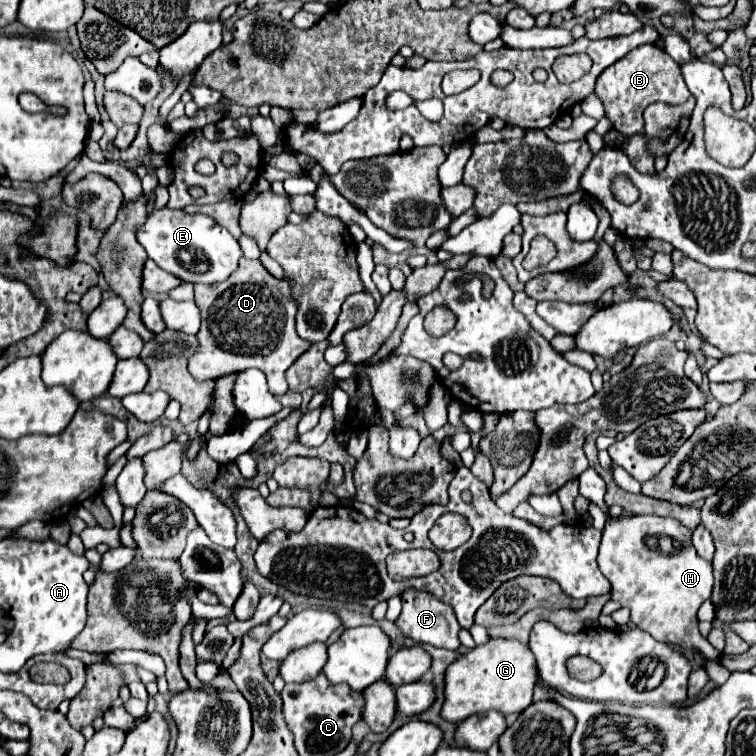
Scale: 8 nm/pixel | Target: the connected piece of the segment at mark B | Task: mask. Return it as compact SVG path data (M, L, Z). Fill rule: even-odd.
M644 44L636 50L628 52L616 66L608 66L604 74L596 80L598 98L604 102L606 116L612 120L614 128L624 136L634 136L644 130L642 112L648 104L668 102L668 104L684 104L690 98L690 90L682 78L678 62L674 62L664 50L656 44Z

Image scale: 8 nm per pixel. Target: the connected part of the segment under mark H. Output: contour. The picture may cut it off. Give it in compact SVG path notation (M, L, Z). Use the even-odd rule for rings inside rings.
M608 515L602 542L598 550L598 566L612 584L612 600L632 610L632 622L652 638L672 646L698 650L708 660L717 660L722 652L716 650L698 632L696 612L712 594L712 564L696 554L692 532L674 518L662 516L628 516L615 520ZM668 536L678 540L680 548L662 554L648 540Z

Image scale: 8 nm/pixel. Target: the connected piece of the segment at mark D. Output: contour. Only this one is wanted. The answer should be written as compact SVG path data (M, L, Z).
M240 260L240 268L220 284L196 284L194 286L194 300L202 310L202 328L198 332L200 348L198 352L190 358L188 370L196 380L218 380L220 376L226 374L236 374L244 372L248 368L258 368L266 374L268 378L268 388L274 396L282 396L288 392L288 382L286 382L286 370L312 346L310 342L304 342L296 334L296 310L298 302L292 294L292 286L286 280L274 278L260 260Z

